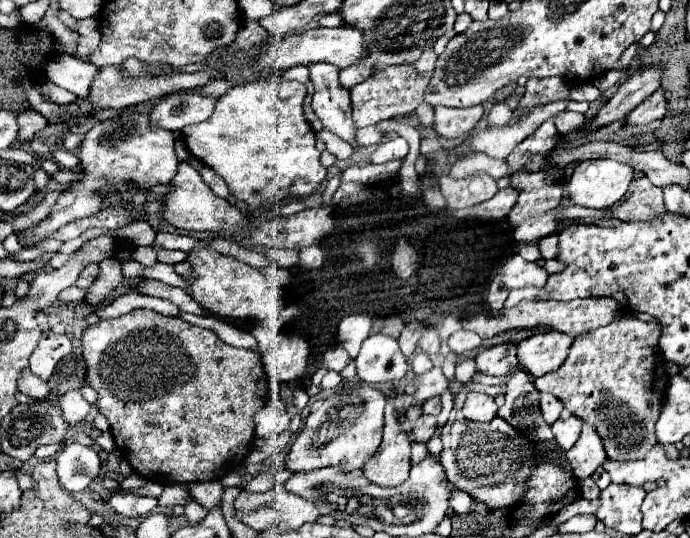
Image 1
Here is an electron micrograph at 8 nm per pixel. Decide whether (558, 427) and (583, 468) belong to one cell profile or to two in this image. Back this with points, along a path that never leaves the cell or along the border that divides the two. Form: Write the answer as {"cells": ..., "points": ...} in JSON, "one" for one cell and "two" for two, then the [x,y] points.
{"cells":"two","points":[[566,452],[570,451],[575,446],[575,443],[579,440],[584,422]]}

